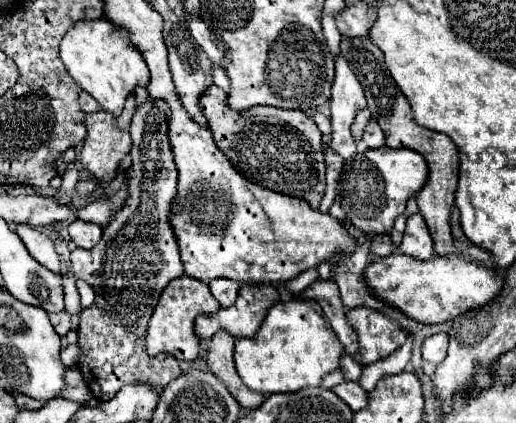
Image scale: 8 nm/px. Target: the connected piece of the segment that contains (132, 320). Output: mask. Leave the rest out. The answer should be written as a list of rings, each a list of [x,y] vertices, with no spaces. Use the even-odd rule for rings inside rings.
[[[151,99],[135,111],[131,123],[133,167],[127,199],[109,225],[103,227],[103,237],[93,249],[75,249],[71,253],[73,275],[95,291],[95,303],[83,309],[77,329],[77,345],[81,349],[77,369],[99,401],[113,399],[123,385],[145,383],[161,393],[167,383],[181,375],[171,355],[149,357],[145,351],[147,323],[159,295],[171,279],[183,275],[177,239],[169,225],[171,201],[177,195],[177,169],[169,151],[169,137],[165,135],[165,115],[167,107]]]

